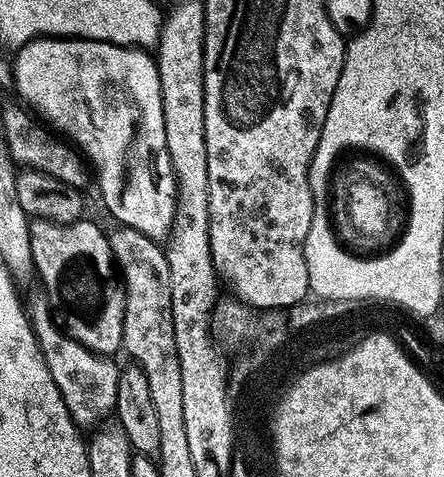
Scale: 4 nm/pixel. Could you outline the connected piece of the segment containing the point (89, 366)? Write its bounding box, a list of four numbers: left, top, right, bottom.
[25,287,120,430]

